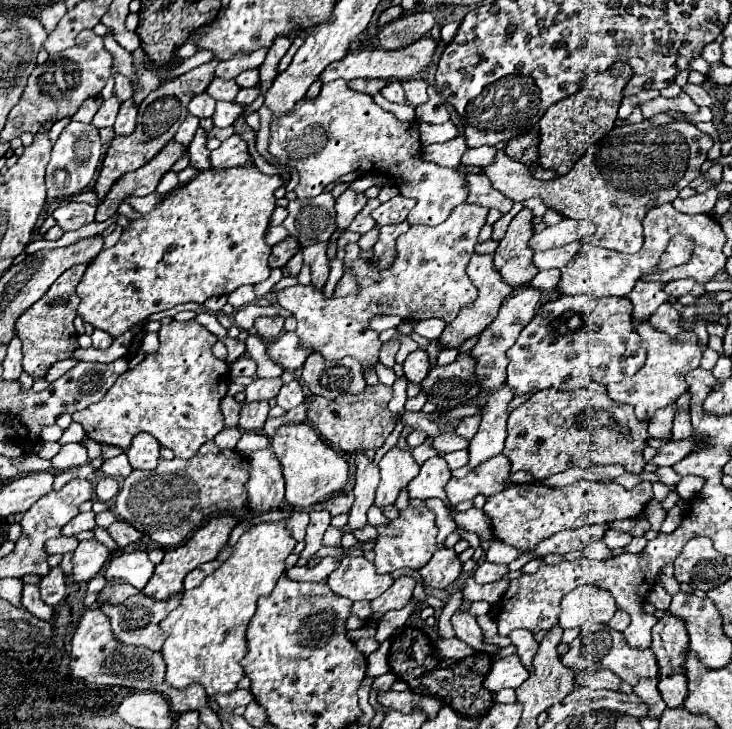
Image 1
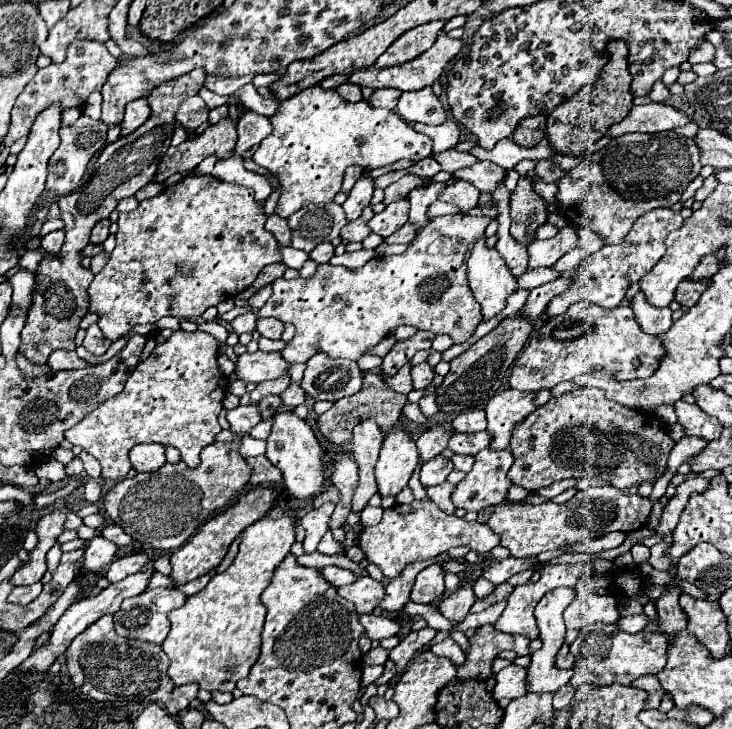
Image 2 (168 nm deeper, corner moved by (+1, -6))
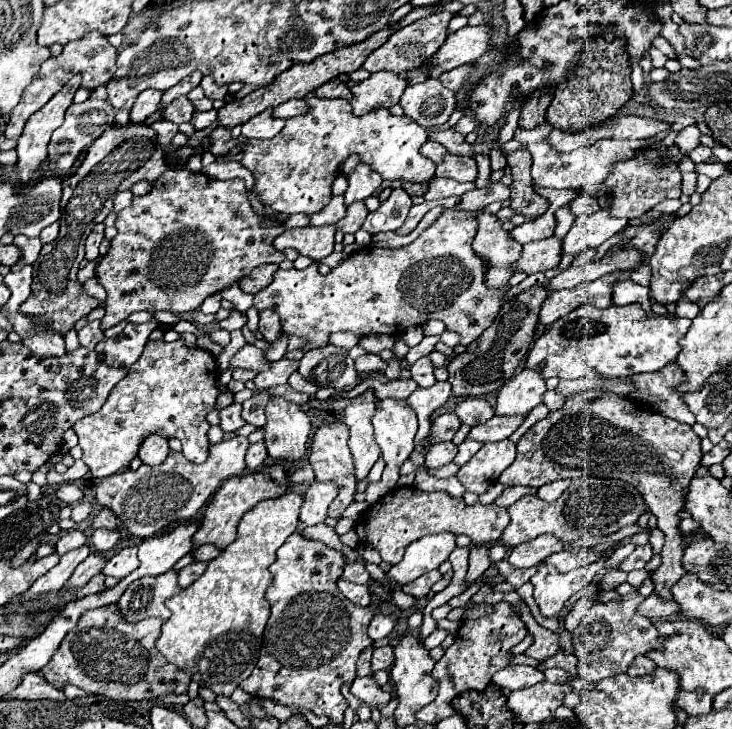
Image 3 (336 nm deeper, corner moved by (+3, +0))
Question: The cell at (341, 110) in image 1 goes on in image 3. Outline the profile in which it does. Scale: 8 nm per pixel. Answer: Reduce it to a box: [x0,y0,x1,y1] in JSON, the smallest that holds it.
[209,94,435,214]

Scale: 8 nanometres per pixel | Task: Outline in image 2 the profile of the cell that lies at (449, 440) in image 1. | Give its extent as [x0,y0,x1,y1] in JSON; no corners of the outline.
[447,432,491,456]

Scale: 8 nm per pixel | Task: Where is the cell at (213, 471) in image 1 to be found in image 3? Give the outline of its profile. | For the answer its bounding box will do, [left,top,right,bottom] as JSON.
[97,438,247,538]

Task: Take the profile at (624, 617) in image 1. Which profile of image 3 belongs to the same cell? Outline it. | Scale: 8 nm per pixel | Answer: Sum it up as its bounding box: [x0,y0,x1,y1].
[637,592,681,620]

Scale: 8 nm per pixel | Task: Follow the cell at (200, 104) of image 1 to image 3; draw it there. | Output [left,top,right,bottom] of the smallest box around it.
[161,96,195,124]

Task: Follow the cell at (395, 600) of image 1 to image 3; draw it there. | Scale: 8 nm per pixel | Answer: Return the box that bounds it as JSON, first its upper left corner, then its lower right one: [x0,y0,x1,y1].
[387,532,455,586]

